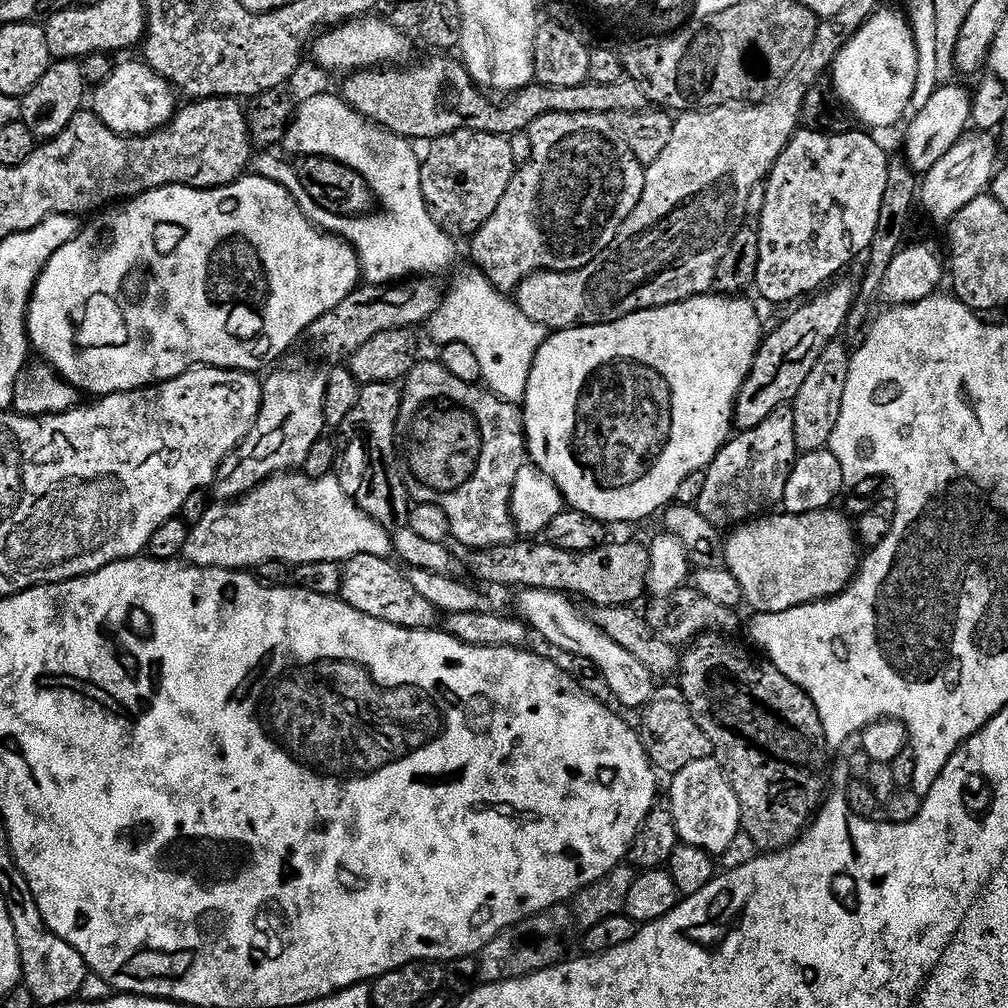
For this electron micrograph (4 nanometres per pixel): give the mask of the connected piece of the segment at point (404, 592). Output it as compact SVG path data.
M358 554L357 557L343 561L340 570L339 599L345 600L362 614L370 614L370 618L390 622L399 628L435 629L437 608L410 586L407 575L395 563L390 563L392 562L389 559L375 557L374 554Z

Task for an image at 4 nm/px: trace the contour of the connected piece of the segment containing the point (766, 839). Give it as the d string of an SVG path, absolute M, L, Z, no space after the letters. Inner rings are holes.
M705 634L700 636L695 642L688 644L683 649L680 657L678 687L680 693L683 694L690 706L690 714L694 714L694 722L698 722L702 734L706 734L706 738L710 738L714 758L719 762L721 768L724 769L726 778L738 798L740 803L740 827L742 831L750 834L750 838L754 840L757 849L761 853L780 852L783 848L790 847L804 833L805 828L812 823L816 813L820 810L821 804L826 799L826 793L829 791L828 755L830 755L830 749L828 739L824 733L822 718L818 718L818 710L810 697L798 685L790 682L790 678L786 678L786 674L782 674L782 670L775 668L771 662L759 664L758 661L751 660L738 645L731 644L730 641L732 640L720 634Z

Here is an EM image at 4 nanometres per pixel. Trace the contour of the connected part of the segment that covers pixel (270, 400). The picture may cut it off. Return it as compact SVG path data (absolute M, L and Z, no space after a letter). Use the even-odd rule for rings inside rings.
M288 368L285 372L269 371L268 377L263 377L260 393L260 413L248 437L224 459L222 466L216 472L216 479L210 492L216 495L220 502L231 502L252 491L257 484L263 484L270 476L287 473L299 469L306 462L306 454L310 454L310 446L325 435L324 399L326 398L327 375L322 371L315 372L312 368Z

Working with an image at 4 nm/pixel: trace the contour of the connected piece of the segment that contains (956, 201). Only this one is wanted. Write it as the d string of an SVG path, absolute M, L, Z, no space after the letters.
M976 130L965 134L933 168L923 173L922 183L918 188L918 204L920 208L924 207L924 212L930 219L937 220L940 226L947 225L958 214L958 210L962 210L962 206L985 195L998 171L996 144L998 145L998 140L992 132Z

